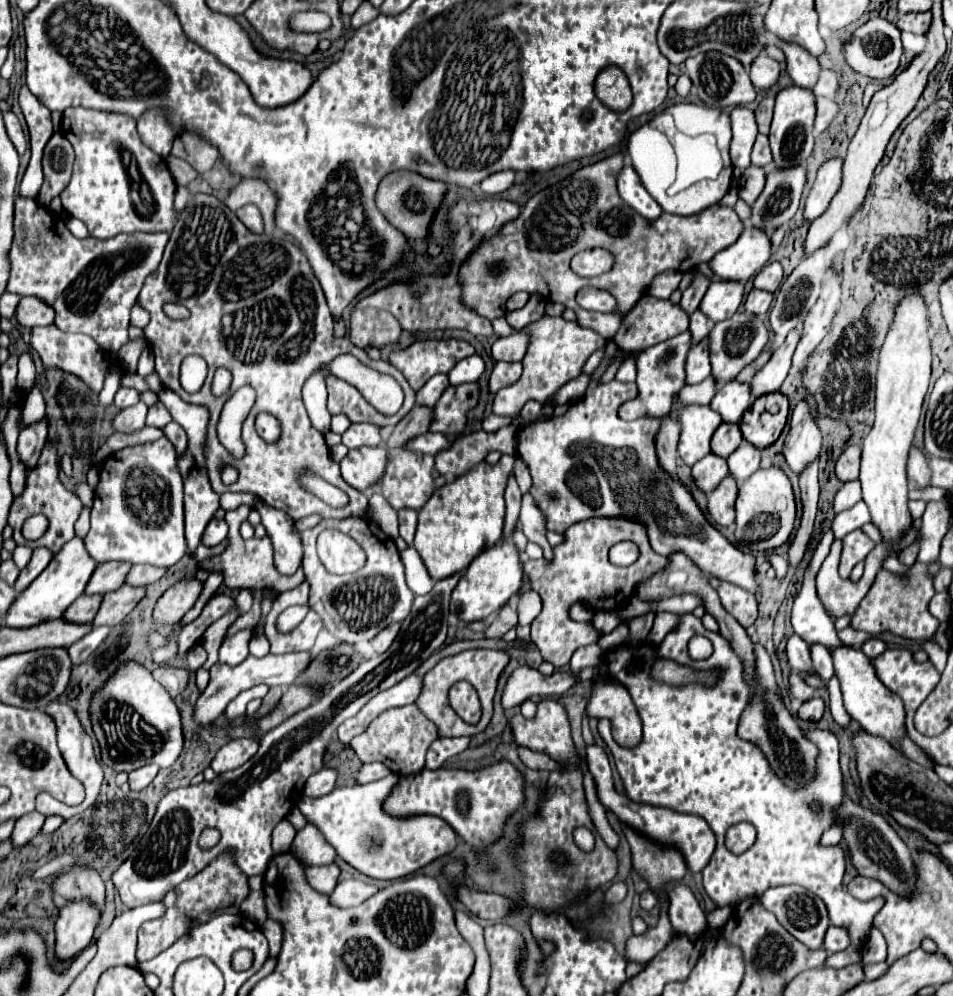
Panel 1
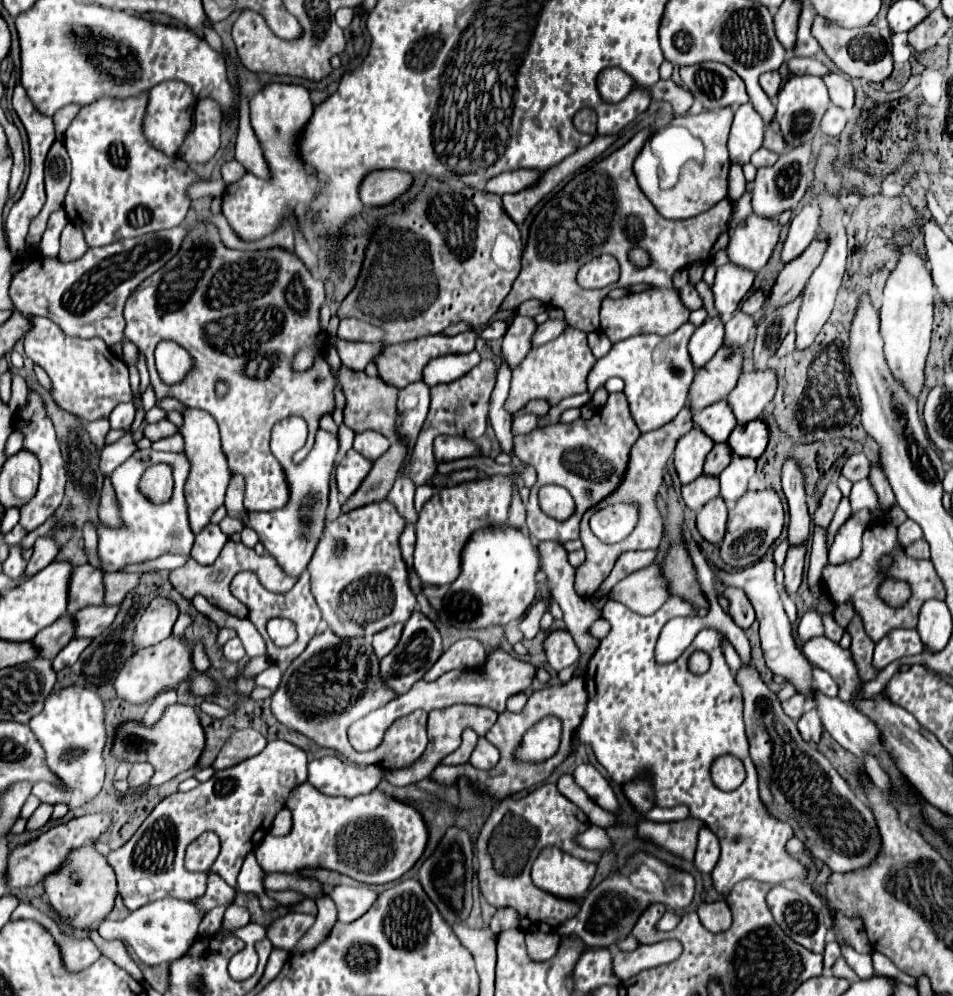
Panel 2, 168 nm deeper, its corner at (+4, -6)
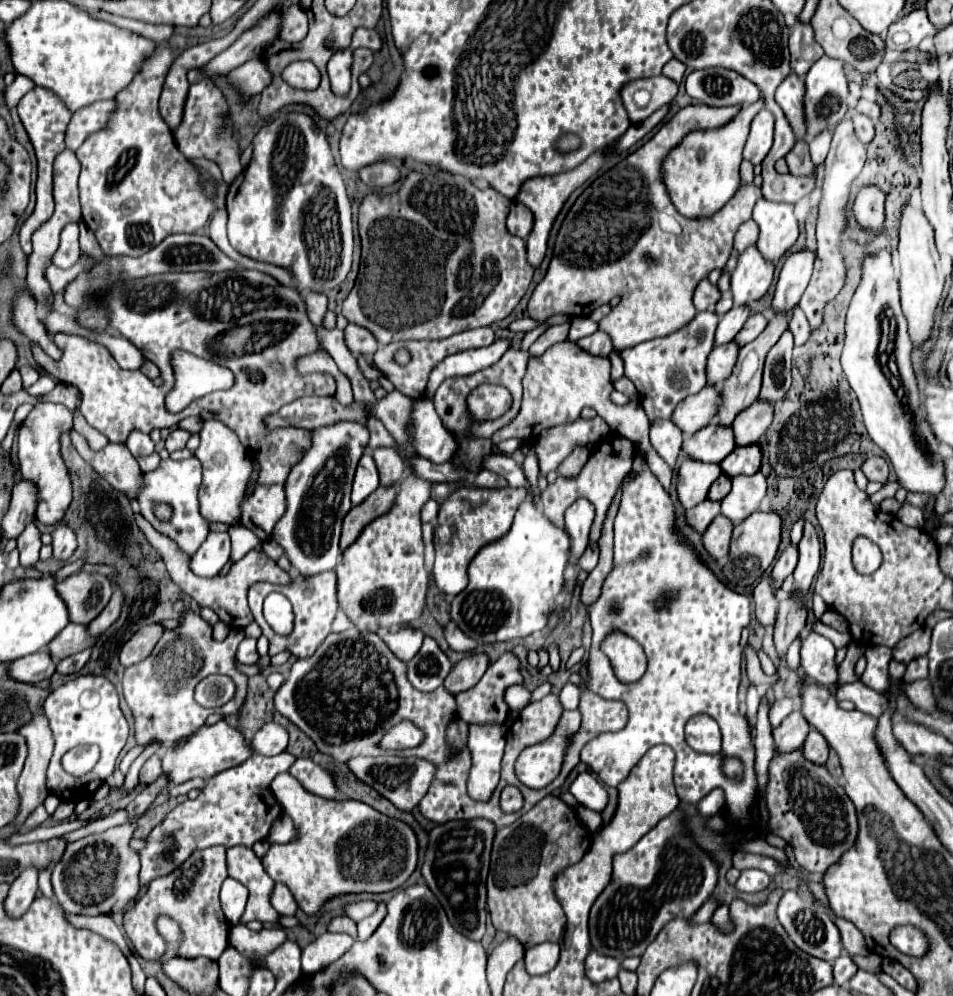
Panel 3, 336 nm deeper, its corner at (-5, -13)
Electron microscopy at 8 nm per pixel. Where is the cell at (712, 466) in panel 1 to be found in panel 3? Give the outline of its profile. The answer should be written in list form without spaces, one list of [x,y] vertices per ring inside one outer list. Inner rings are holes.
[[[706,499],[704,503],[696,505],[692,511],[686,511],[686,523],[698,533],[704,533],[718,513],[720,513],[720,503]]]

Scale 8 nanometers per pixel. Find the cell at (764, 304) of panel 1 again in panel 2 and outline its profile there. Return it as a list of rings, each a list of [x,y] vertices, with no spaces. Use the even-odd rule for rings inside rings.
[[[737,310],[727,322],[725,322],[725,344],[729,346],[743,346],[751,332],[755,330],[755,318]]]

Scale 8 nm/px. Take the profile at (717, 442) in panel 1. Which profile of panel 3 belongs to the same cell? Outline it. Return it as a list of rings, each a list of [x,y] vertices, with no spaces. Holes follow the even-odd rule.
[[[720,475],[720,477],[712,483],[712,487],[710,487],[710,491],[708,491],[708,499],[710,499],[710,501],[722,501],[728,493],[730,493],[730,479],[728,479],[726,475]]]

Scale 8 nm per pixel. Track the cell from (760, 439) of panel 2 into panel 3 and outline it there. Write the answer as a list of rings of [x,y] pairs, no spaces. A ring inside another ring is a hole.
[[[736,447],[722,463],[720,469],[726,477],[738,477],[738,475],[754,475],[760,469],[760,447]]]

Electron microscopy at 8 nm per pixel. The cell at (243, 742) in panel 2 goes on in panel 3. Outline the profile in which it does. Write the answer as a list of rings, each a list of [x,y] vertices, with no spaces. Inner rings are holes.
[[[274,721],[266,723],[252,739],[252,747],[260,755],[278,755],[286,749],[286,745],[288,745],[288,731]]]

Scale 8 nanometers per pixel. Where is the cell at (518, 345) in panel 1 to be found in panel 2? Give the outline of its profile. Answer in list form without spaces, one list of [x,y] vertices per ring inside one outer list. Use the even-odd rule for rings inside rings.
[[[547,320],[545,324],[539,324],[537,332],[533,332],[533,348],[557,338],[565,330],[565,326],[567,326],[565,320]]]

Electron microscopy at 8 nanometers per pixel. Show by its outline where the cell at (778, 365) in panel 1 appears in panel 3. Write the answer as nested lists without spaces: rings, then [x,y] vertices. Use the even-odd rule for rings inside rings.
[[[758,401],[744,409],[732,423],[736,445],[746,447],[758,443],[772,423],[772,413],[772,405],[768,405],[766,401]]]

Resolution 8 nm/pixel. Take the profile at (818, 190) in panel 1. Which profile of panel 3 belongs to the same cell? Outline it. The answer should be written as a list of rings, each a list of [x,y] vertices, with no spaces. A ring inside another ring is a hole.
[[[804,249],[788,257],[780,271],[780,279],[776,283],[776,293],[772,299],[772,315],[788,315],[800,301],[814,265],[814,253]]]

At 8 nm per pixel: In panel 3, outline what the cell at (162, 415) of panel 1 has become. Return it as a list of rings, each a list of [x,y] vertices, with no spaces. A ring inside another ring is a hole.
[[[174,429],[168,437],[166,437],[166,449],[172,453],[176,449],[184,449],[186,441],[190,439],[190,433],[184,429]]]

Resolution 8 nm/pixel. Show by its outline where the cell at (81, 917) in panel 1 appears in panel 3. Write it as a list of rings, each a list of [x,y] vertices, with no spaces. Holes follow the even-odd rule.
[[[118,825],[102,833],[86,835],[68,843],[62,859],[52,871],[52,887],[58,903],[66,913],[74,915],[108,915],[124,911],[124,907],[138,895],[138,851],[130,849],[136,825]]]

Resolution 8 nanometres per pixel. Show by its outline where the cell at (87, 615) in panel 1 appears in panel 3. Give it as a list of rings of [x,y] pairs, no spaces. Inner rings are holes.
[[[40,651],[34,655],[26,655],[8,665],[8,677],[18,683],[38,683],[50,679],[56,671],[56,665],[50,653]]]

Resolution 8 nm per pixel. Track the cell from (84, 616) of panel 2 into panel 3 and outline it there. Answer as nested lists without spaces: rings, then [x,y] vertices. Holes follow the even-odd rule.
[[[68,623],[50,643],[48,643],[48,653],[52,655],[52,659],[64,659],[64,657],[70,657],[86,647],[92,647],[94,645],[94,637],[88,635],[86,627],[84,625],[74,625],[74,623]]]

